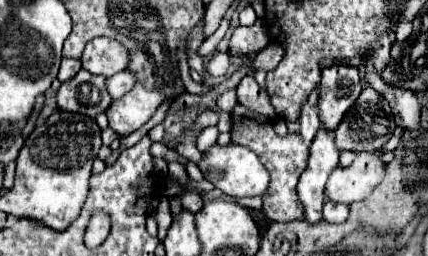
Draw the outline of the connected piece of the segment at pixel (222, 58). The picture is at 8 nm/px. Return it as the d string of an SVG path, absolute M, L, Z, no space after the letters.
M217 53L206 66L206 72L213 77L225 75L230 65L227 53Z

